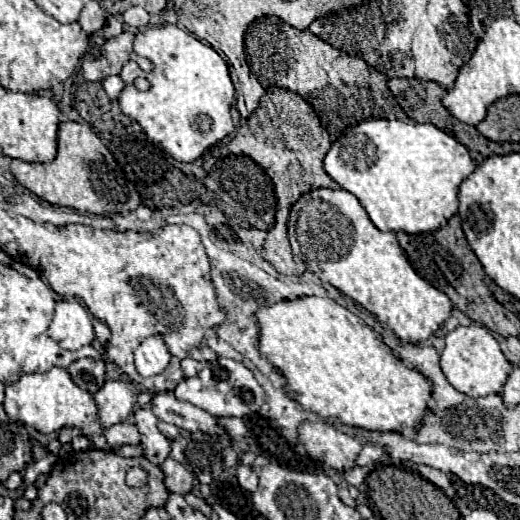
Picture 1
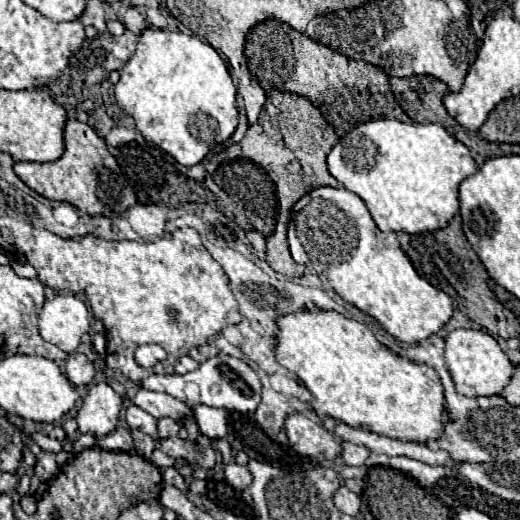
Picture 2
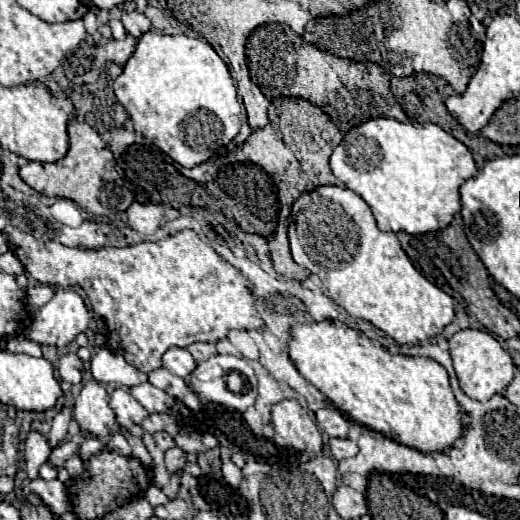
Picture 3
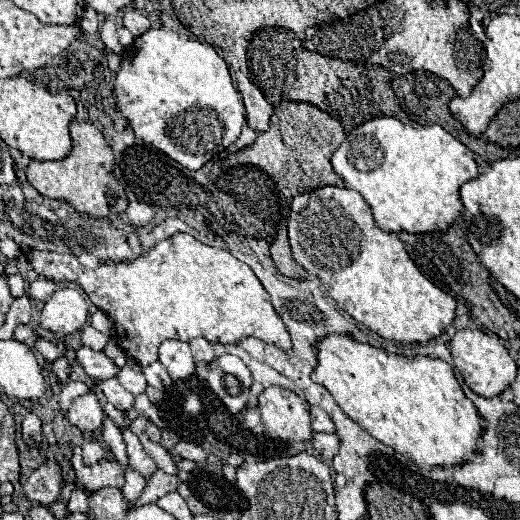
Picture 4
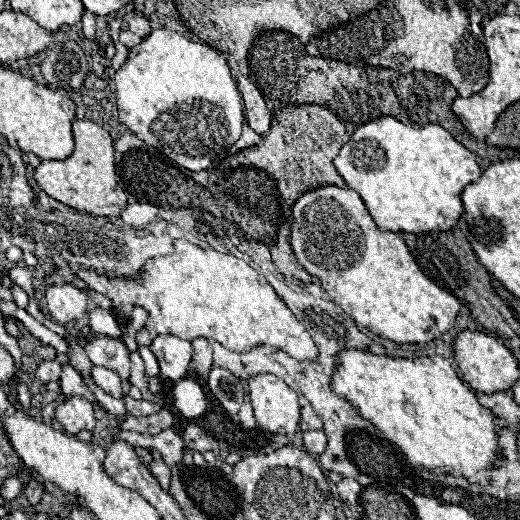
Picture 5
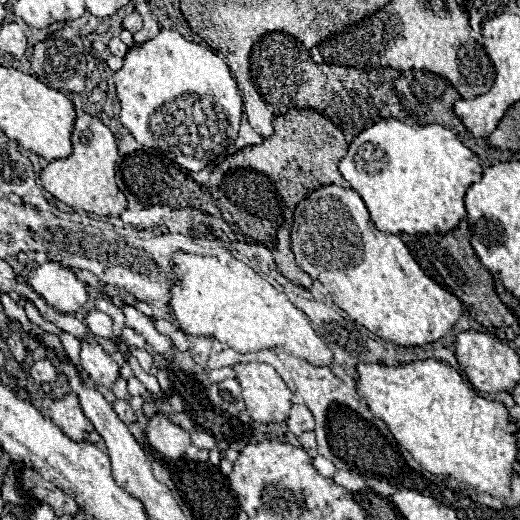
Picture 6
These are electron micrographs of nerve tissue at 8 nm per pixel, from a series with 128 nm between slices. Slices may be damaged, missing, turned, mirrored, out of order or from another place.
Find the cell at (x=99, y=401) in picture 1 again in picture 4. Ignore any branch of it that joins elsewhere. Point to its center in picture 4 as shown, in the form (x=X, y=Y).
(x=86, y=413)

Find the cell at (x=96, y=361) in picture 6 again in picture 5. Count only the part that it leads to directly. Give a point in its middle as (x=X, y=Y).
(x=108, y=380)

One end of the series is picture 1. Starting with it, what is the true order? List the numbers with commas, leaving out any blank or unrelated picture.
1, 2, 3, 4, 5, 6

